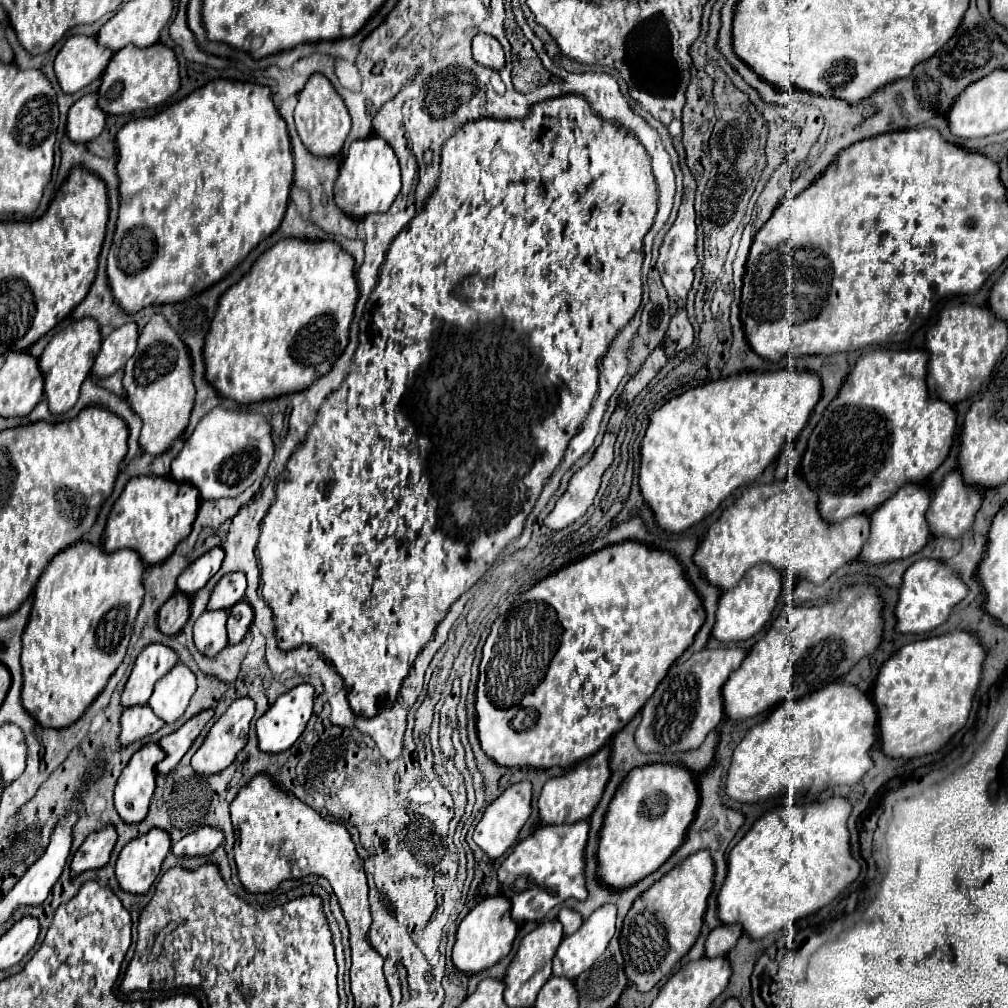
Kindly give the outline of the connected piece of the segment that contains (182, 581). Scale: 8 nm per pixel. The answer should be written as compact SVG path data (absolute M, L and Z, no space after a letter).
M210 549L208 553L204 553L202 557L198 557L194 563L190 563L178 577L178 589L182 593L186 593L188 597L194 595L196 591L200 591L208 579L220 569L224 559L224 551L222 549Z

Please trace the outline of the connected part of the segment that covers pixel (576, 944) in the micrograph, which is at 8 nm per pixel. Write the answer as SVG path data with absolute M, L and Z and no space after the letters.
M602 905L600 909L596 909L584 923L582 927L564 937L556 955L554 955L554 969L552 969L552 975L556 977L566 977L566 979L576 979L582 971L586 971L588 967L594 965L594 961L606 951L612 935L614 935L614 925L616 925L616 907L614 905Z

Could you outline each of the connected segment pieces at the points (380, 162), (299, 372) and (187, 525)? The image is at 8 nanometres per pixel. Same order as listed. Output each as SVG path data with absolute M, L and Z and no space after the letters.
M366 137L354 141L340 167L340 175L334 185L334 203L344 215L362 219L370 213L384 213L400 193L400 165L392 147L382 137Z
M282 239L278 241L272 249L268 249L250 269L248 275L244 275L236 285L232 285L218 303L218 311L212 319L210 331L206 335L206 345L204 345L204 361L206 361L206 381L210 385L214 385L214 389L228 399L234 399L238 403L254 403L254 401L264 401L264 399L274 399L286 393L296 393L296 391L304 391L306 387L310 387L318 377L322 377L326 371L330 371L330 367L334 365L334 361L338 359L338 355L346 349L348 345L348 329L350 329L350 321L352 321L352 313L356 307L356 299L358 299L358 283L356 283L356 275L354 275L354 257L350 253L346 253L338 243L334 241L304 241L304 239Z
M134 477L126 483L122 495L110 511L104 529L104 549L132 549L146 565L162 563L174 553L176 545L190 535L198 503L198 489L190 483L178 483L170 477Z

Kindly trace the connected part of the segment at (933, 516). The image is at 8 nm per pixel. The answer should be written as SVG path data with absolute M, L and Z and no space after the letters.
M950 471L936 489L930 511L926 511L932 535L960 539L972 527L980 503L982 491L966 485L958 471Z

